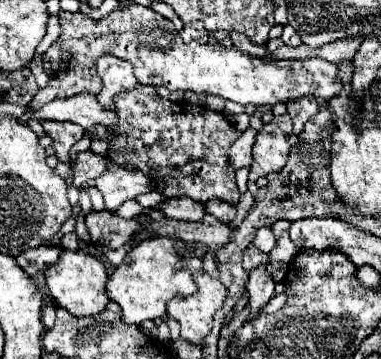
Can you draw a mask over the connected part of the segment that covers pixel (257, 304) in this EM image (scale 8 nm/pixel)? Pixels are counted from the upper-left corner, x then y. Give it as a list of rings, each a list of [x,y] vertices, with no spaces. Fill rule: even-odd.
[[[258,266],[254,270],[250,270],[248,282],[248,306],[250,306],[250,314],[258,316],[262,312],[262,308],[266,306],[266,302],[274,296],[274,282],[270,278],[270,272],[266,266]]]

